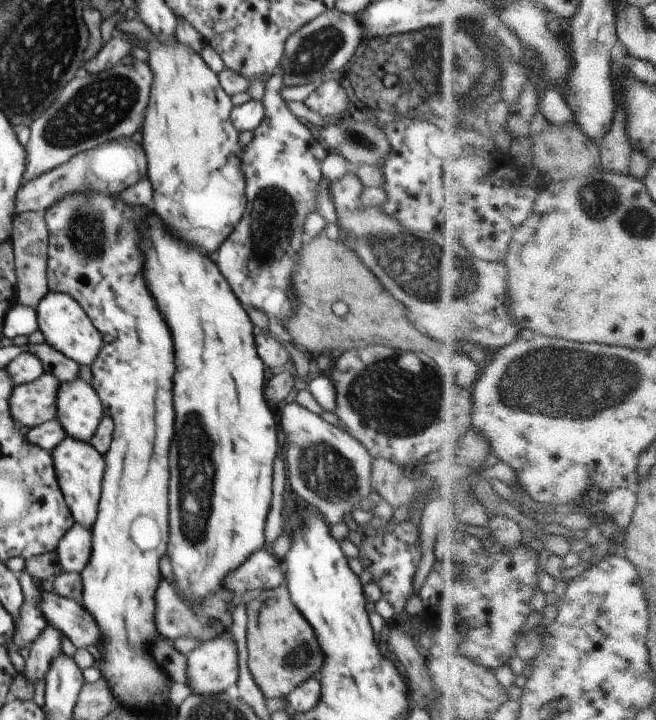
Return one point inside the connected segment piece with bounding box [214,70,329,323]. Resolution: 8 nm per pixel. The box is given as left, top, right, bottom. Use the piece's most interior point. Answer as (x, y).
(281, 165)

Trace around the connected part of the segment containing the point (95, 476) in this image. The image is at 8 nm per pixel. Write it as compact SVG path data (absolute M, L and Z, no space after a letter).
M69 436L53 448L51 455L61 494L69 507L74 523L90 529L92 524L95 524L98 514L100 484L104 476L104 457L90 443Z

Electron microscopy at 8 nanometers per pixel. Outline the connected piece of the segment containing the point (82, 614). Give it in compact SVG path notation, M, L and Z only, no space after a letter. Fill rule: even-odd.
M41 592L42 603L41 610L46 618L46 621L55 628L60 630L60 633L72 641L72 645L77 649L73 655L73 662L82 670L88 669L96 663L92 654L88 652L88 646L100 645L103 640L103 634L95 622L94 618L85 610L82 604L75 602L73 599L68 599L55 593Z

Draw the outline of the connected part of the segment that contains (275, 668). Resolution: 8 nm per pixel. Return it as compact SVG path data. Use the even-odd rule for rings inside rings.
M285 582L276 589L262 592L257 601L251 601L247 604L246 613L248 615L246 634L248 652L247 668L250 670L251 676L266 699L286 698L292 690L295 690L299 685L306 682L306 680L313 678L315 674L321 672L325 657L317 640L317 635L310 627L308 620L291 602Z

